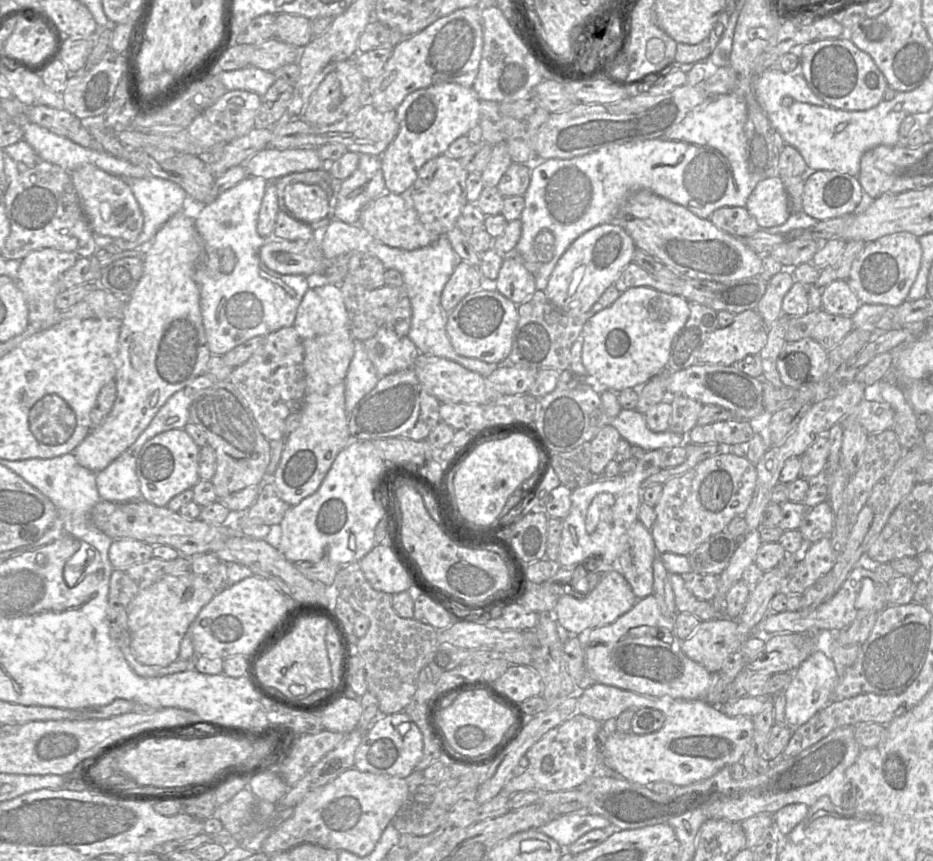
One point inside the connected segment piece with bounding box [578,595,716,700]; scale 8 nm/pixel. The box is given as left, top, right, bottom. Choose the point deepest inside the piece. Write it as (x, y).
(639, 652)

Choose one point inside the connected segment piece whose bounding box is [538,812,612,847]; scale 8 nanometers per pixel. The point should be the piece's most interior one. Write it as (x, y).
(566, 828)

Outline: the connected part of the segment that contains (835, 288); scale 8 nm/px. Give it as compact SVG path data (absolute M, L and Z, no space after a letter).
M835 280L822 288L821 308L830 314L852 317L861 305L847 280Z

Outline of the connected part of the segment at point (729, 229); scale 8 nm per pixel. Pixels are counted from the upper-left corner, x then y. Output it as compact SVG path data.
M725 206L716 209L709 219L721 230L740 238L749 236L761 229L746 207Z

